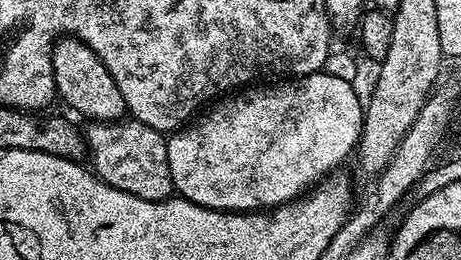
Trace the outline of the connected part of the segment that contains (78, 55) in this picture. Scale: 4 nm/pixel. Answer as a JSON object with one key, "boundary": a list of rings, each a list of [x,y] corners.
{"boundary":[[[63,35],[54,43],[52,51],[52,69],[54,87],[57,96],[70,109],[75,109],[87,122],[120,121],[127,116],[126,100],[120,95],[120,87],[112,79],[108,67],[83,41],[69,35]]]}

